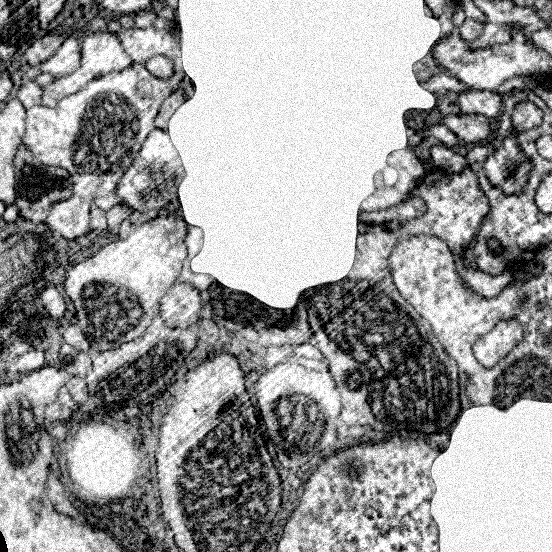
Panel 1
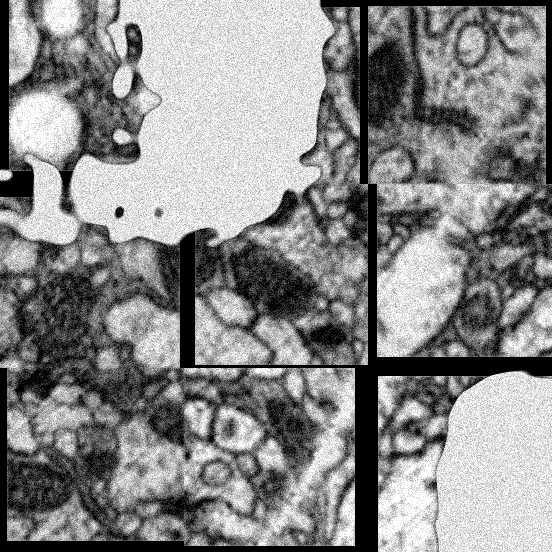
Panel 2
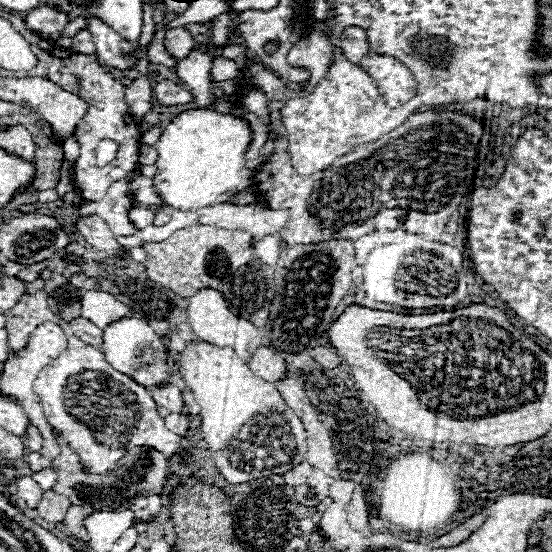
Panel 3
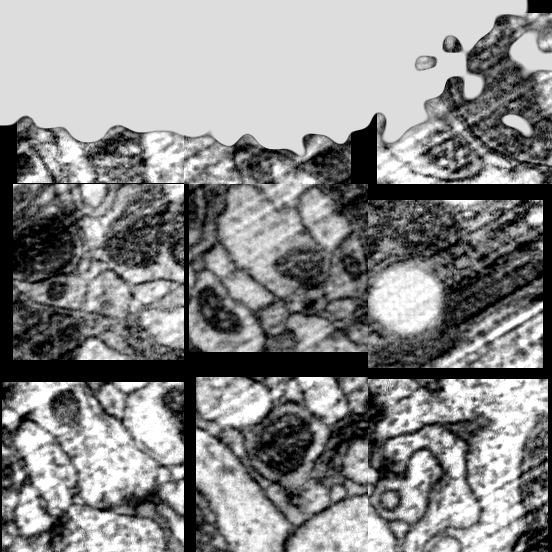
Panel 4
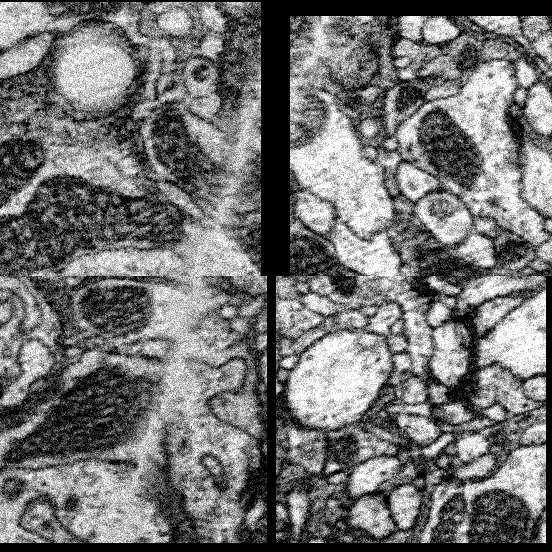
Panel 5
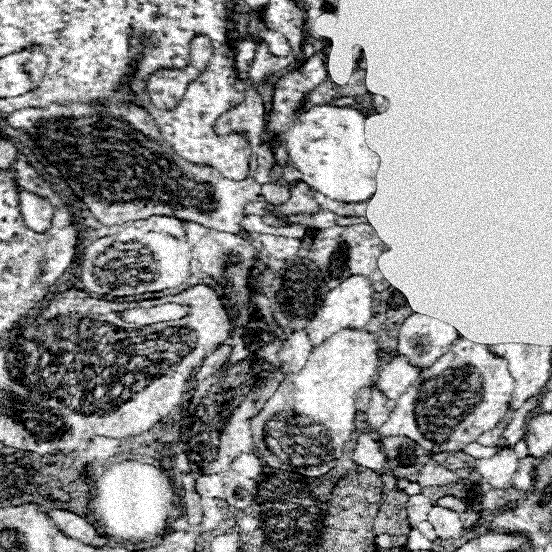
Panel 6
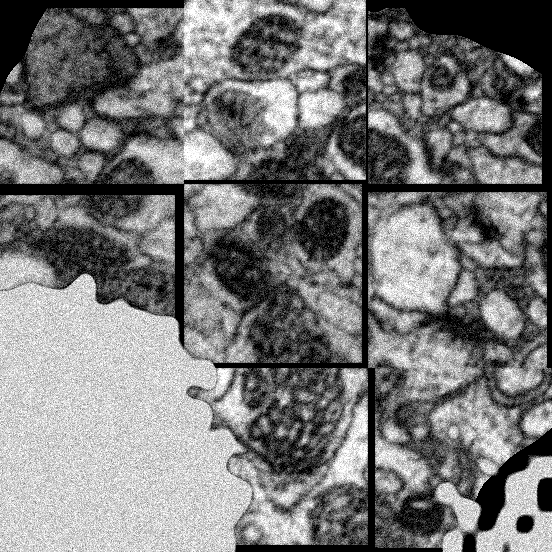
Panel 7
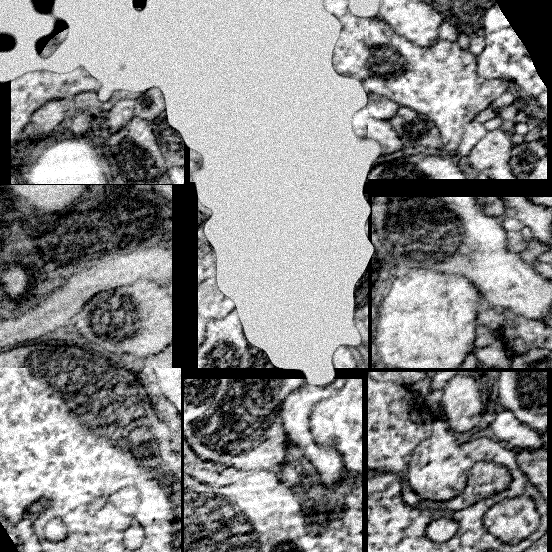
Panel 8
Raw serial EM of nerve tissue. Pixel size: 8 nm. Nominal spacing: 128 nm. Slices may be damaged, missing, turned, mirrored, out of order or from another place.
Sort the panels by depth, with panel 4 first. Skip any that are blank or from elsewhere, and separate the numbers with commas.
4, 8, 7, 1, 3, 6, 5, 2

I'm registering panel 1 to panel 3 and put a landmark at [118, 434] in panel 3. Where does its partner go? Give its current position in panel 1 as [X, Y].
[86, 158]

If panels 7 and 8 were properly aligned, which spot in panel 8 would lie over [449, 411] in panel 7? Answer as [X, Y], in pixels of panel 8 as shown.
[357, 485]

